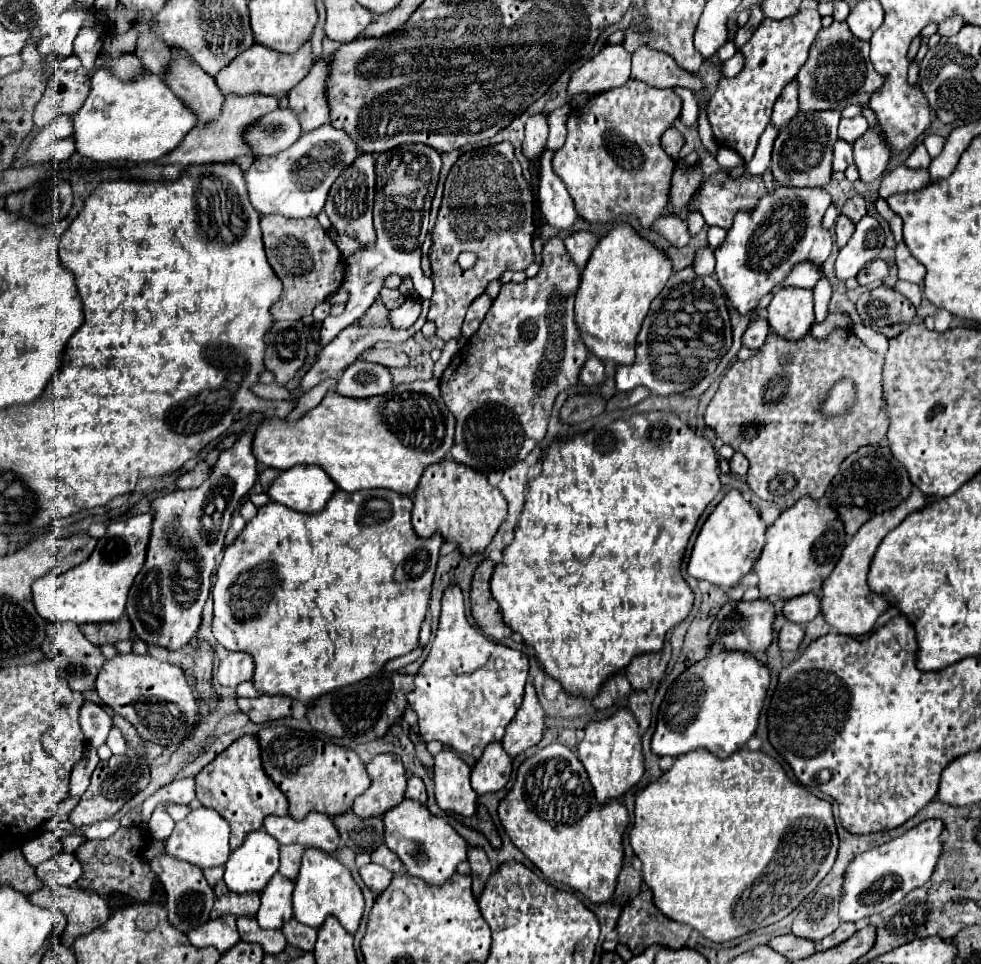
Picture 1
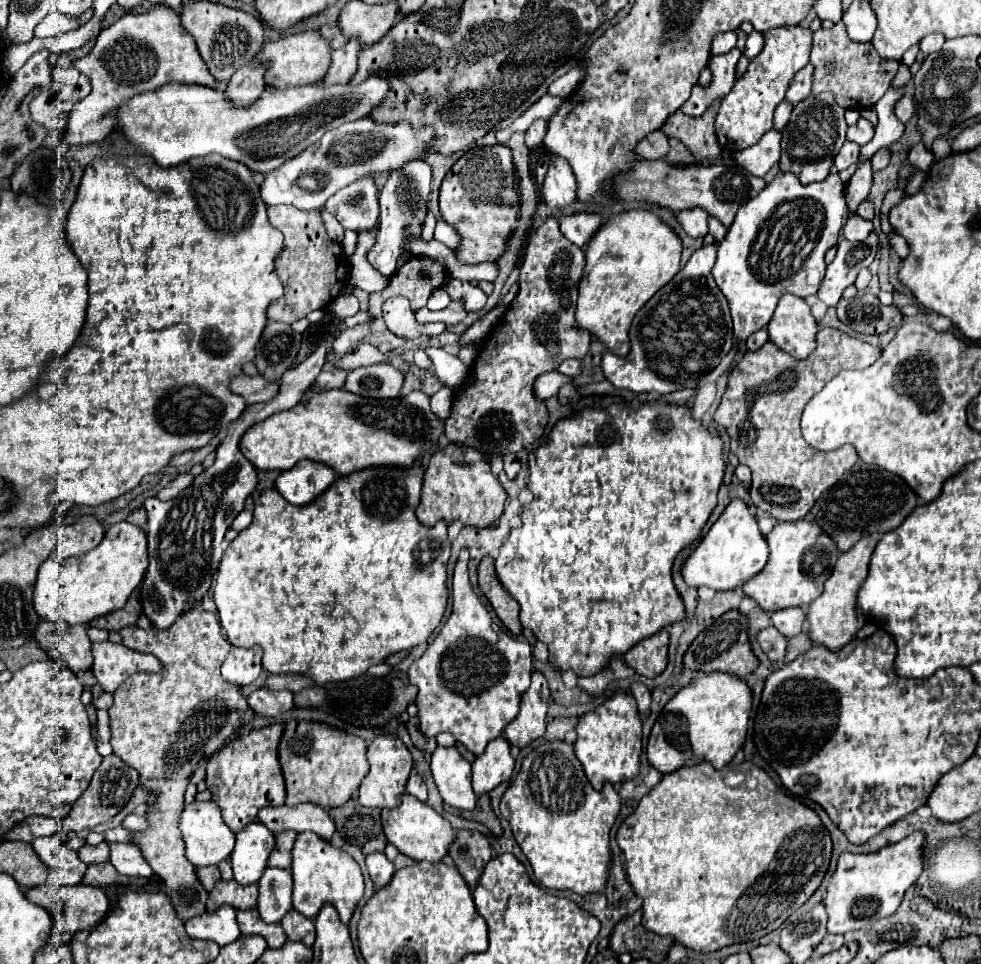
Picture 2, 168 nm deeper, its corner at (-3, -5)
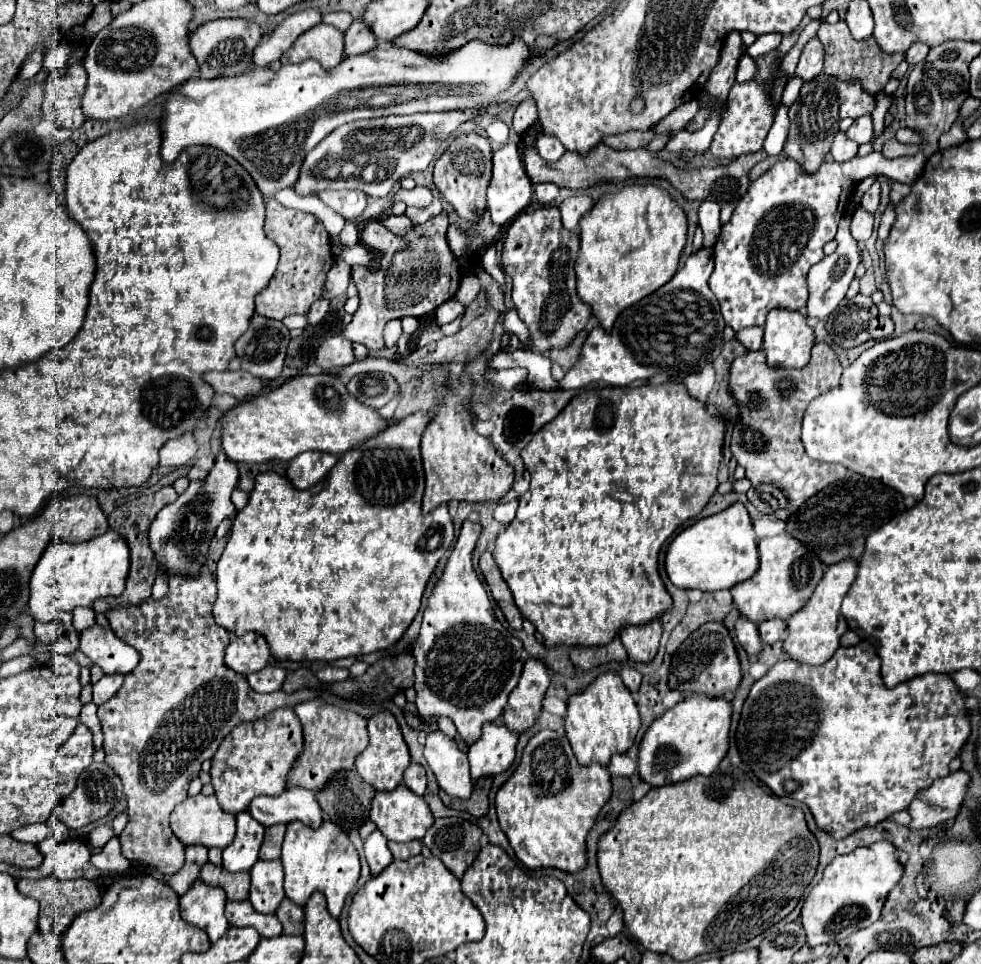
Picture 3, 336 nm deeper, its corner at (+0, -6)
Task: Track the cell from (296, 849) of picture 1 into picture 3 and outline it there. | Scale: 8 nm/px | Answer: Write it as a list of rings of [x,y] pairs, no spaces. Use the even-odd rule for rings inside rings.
[[[282,823],[266,827],[264,841],[262,841],[262,847],[260,847],[260,859],[280,859],[284,831],[286,831],[286,825],[282,825]]]

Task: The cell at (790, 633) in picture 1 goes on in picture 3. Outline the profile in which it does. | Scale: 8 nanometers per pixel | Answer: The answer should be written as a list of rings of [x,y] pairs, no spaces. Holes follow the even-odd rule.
[[[740,617],[734,623],[734,633],[738,643],[744,647],[744,651],[748,655],[758,655],[762,651],[762,641],[758,635],[758,627],[752,621],[744,621],[744,617]]]

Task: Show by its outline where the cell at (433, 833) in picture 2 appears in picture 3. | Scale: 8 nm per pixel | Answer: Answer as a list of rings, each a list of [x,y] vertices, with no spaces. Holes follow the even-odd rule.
[[[402,783],[392,793],[374,795],[370,819],[388,841],[398,843],[422,839],[434,821],[424,797],[412,793]]]

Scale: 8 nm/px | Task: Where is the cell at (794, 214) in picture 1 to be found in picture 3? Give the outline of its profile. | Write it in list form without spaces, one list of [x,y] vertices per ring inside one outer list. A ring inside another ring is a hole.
[[[872,151],[870,155],[854,157],[844,163],[824,161],[816,173],[806,173],[798,161],[780,159],[756,181],[752,181],[746,195],[738,201],[730,221],[722,227],[722,233],[714,245],[714,273],[710,277],[710,289],[720,303],[726,325],[730,325],[734,331],[740,331],[744,327],[764,325],[766,315],[772,309],[804,311],[804,305],[808,301],[808,269],[824,259],[822,247],[834,239],[838,221],[842,219],[844,209],[850,201],[850,193],[856,189],[856,185],[870,175],[886,175],[894,181],[912,185],[912,181],[920,177],[924,163],[926,157],[922,151],[912,157],[898,159],[888,159],[882,153]]]

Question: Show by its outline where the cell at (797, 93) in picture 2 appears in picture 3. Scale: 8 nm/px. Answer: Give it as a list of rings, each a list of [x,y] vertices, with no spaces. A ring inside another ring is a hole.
[[[812,37],[800,57],[800,63],[796,67],[796,75],[804,81],[810,81],[822,73],[824,67],[824,45],[820,45],[818,37]]]

